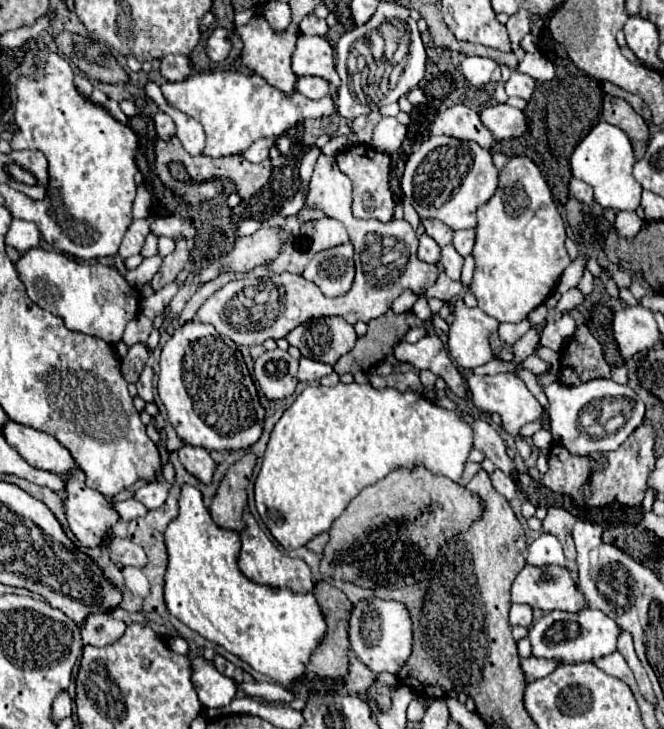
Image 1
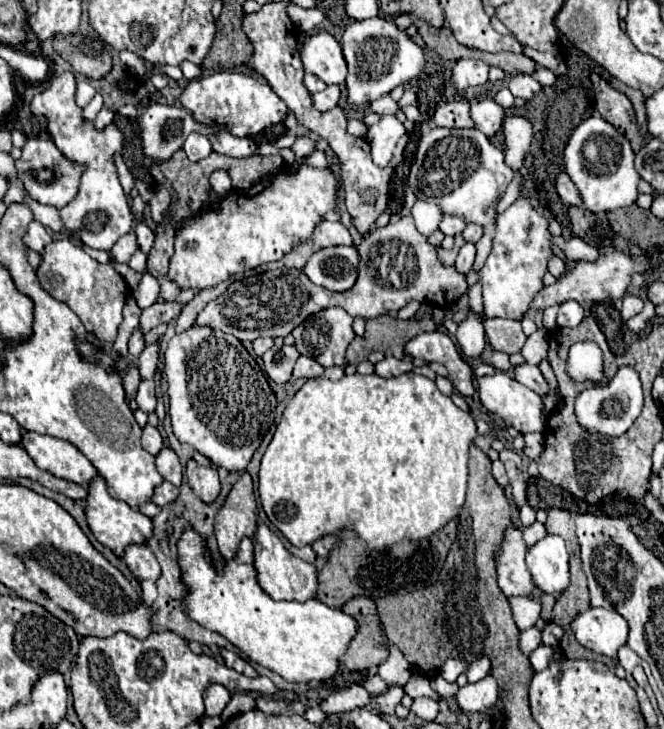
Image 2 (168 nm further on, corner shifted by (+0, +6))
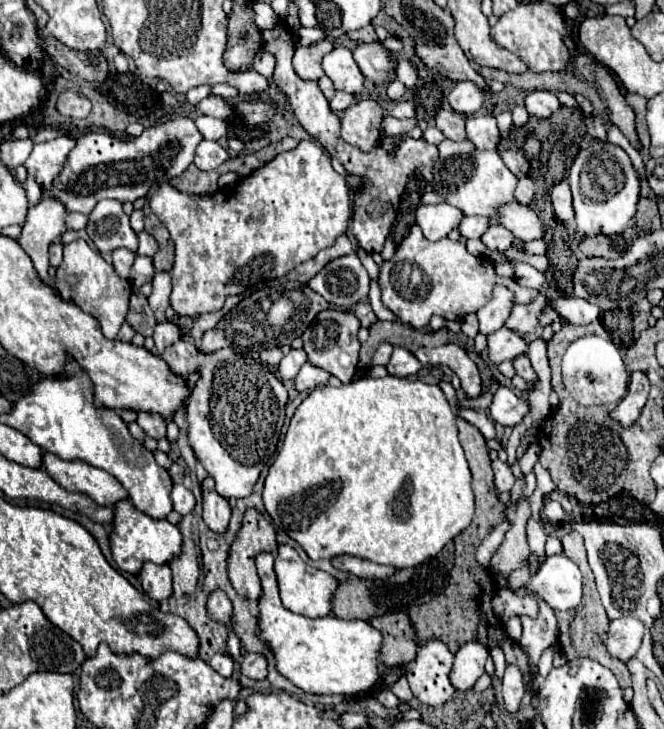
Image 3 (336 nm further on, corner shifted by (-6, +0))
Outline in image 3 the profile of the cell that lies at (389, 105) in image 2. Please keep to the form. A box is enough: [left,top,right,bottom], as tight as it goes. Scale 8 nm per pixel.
[388,79,406,101]

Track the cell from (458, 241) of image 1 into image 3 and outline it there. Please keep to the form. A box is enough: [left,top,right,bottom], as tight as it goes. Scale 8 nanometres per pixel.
[480,225,514,253]

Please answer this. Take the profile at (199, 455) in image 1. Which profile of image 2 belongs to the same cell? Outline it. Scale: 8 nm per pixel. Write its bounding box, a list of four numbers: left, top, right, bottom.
[186,461,220,505]

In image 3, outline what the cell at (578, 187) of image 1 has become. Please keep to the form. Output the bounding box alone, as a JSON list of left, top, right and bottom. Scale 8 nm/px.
[550,181,574,231]

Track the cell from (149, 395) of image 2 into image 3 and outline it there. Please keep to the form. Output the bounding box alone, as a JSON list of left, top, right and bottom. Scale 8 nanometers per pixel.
[136,411,166,439]

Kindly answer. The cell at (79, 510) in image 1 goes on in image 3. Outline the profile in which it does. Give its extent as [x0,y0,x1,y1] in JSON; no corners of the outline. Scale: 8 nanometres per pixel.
[110,499,182,573]

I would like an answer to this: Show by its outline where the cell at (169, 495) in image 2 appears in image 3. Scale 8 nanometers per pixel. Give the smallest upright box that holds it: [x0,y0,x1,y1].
[170,485,196,515]

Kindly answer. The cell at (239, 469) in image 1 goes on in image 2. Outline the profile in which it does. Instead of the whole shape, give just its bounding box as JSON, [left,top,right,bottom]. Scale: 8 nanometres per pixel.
[214,473,258,561]

